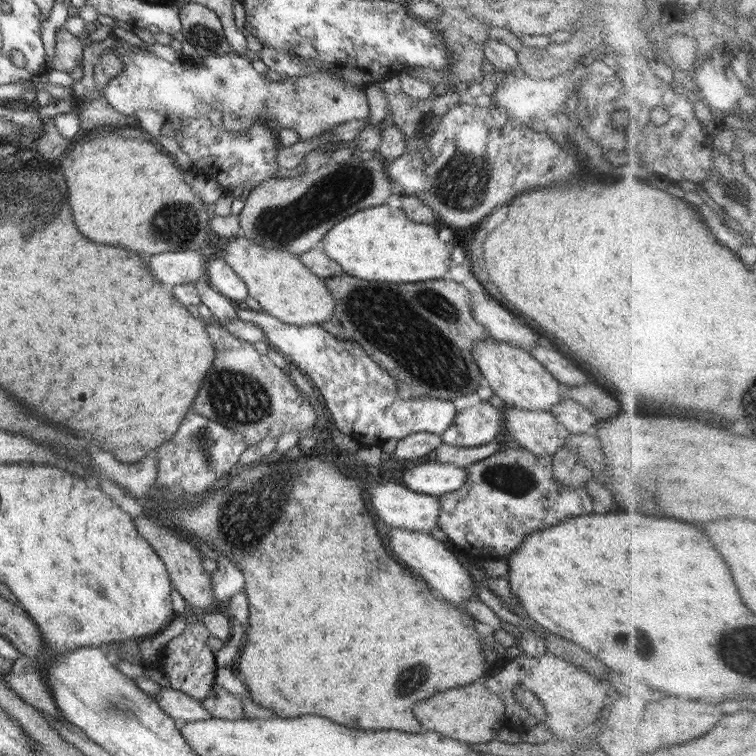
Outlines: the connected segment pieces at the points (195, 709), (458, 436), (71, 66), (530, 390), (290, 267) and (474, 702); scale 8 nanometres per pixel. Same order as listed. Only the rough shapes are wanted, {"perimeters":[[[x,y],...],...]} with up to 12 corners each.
{"perimeters":[[[170,688],[152,696],[179,723],[208,720],[201,701]],[[482,401],[456,415],[442,443],[488,444],[503,410]],[[62,28],[50,68],[71,73],[83,60],[80,35]],[[488,336],[471,353],[506,406],[550,412],[563,385],[528,350]],[[243,236],[215,244],[264,313],[332,318],[324,278]],[[482,682],[438,692],[414,716],[467,744],[507,726],[504,701]]]}

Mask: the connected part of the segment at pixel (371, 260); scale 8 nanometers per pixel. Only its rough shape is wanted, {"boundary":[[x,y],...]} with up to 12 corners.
{"boundary":[[387,204],[328,229],[320,246],[350,276],[450,279],[434,226]]}

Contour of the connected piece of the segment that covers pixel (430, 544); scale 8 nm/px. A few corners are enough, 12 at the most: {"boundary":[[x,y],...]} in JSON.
{"boundary":[[388,527],[394,558],[457,607],[478,597],[431,533]]}

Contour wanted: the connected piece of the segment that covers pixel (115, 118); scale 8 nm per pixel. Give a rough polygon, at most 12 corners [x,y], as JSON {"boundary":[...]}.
{"boundary":[[99,98],[81,107],[81,128],[139,127],[136,115],[114,108]]}

